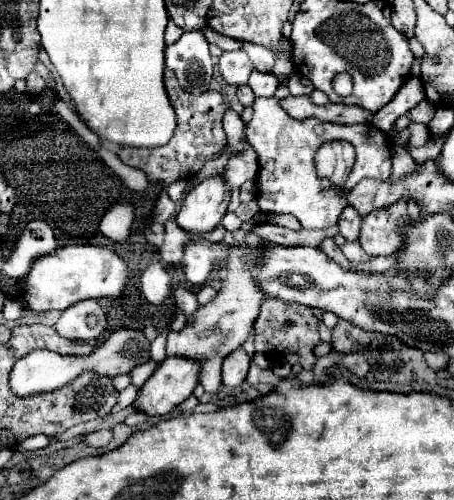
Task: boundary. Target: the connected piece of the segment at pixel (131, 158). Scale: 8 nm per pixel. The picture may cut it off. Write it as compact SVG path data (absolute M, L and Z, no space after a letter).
M165 69L165 89L177 111L177 129L175 129L171 141L165 147L155 147L155 149L121 147L117 155L125 165L141 169L149 181L161 181L165 185L171 185L175 181L195 177L209 159L213 159L217 153L223 151L225 131L221 125L221 119L223 119L223 113L227 107L225 107L223 95L219 91L205 91L201 95L187 93L185 89L179 87L177 77L169 69Z

